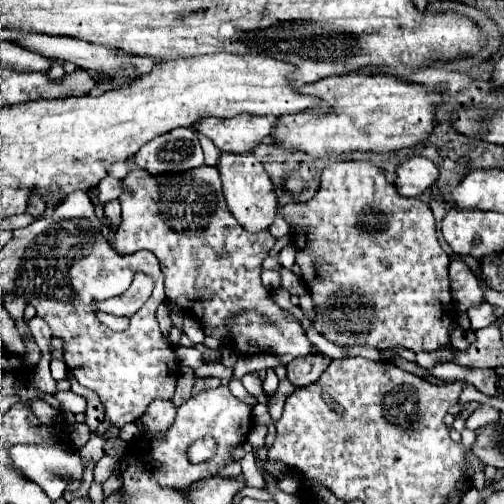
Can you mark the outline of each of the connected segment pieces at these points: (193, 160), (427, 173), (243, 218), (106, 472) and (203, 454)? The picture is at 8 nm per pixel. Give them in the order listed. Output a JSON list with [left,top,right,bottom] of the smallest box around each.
[[134,127,204,175],[396,157,438,197],[216,153,278,231],[94,454,119,484],[190,441,216,463]]

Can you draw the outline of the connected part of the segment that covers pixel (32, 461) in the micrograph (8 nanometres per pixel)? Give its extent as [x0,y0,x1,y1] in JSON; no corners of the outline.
[10,445,84,501]

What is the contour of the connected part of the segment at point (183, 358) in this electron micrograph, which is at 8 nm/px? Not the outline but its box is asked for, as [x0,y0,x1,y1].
[176,346,203,369]

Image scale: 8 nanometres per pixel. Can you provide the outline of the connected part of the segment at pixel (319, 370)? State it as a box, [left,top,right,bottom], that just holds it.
[286,355,332,387]

